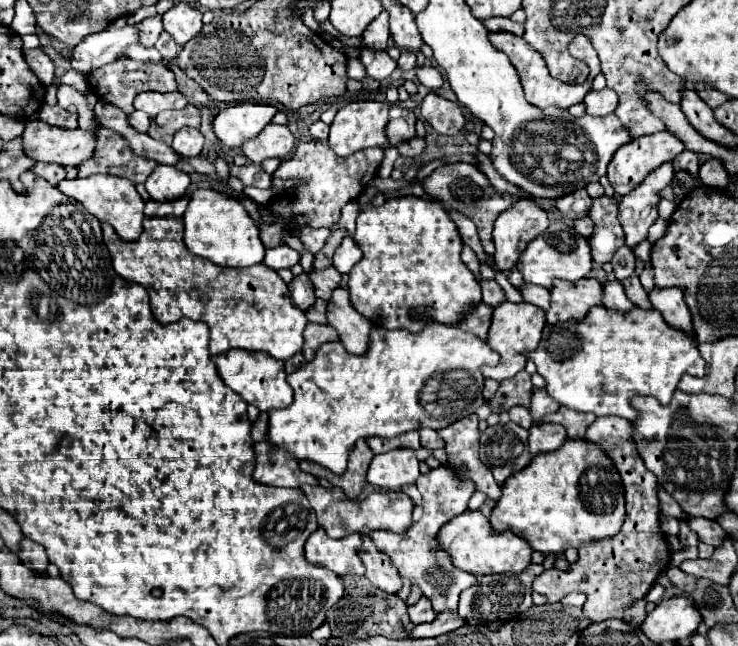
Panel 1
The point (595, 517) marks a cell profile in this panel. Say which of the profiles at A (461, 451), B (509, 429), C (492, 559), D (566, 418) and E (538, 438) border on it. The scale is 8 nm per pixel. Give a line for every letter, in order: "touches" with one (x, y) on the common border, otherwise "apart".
A: touches (501, 493)
B: touches (518, 471)
C: touches (511, 532)
D: touches (576, 437)
E: touches (551, 450)

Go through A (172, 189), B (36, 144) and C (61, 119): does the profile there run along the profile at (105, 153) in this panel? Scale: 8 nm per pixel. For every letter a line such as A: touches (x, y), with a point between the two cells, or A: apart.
A: touches (150, 173)
B: touches (94, 148)
C: apart

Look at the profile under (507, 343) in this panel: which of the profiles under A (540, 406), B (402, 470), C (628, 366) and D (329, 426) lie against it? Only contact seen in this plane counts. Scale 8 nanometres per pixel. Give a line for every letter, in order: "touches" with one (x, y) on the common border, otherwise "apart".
A: apart
B: apart
C: touches (538, 342)
D: touches (490, 365)

